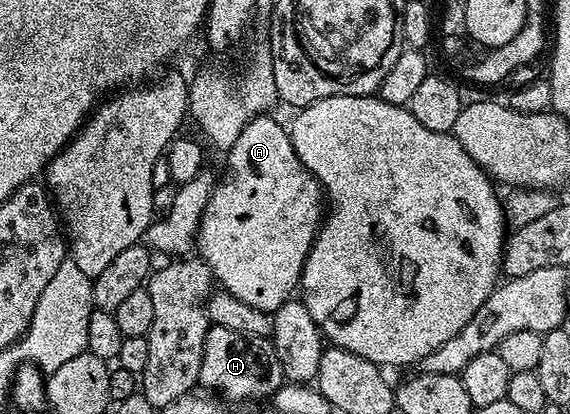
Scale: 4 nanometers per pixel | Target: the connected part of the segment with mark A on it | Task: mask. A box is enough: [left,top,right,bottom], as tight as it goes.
[197,115,325,314]

